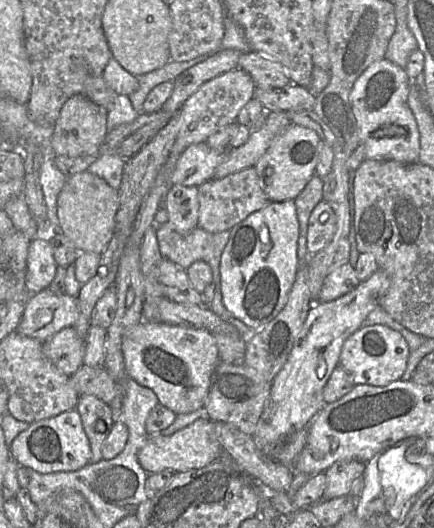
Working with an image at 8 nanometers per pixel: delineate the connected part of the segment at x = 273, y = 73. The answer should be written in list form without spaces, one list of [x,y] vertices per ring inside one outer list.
[[[259,52],[241,53],[238,68],[246,71],[252,77],[255,86],[264,90],[282,88],[292,83],[279,62]]]

